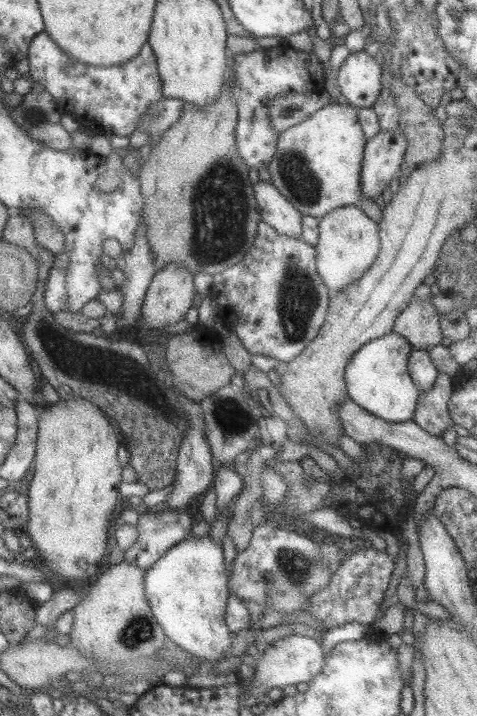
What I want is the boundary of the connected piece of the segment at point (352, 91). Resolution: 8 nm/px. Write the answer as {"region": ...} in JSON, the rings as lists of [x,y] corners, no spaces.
{"region":[[[353,51],[337,70],[337,86],[353,108],[369,108],[382,89],[381,67],[376,57],[365,51]]]}

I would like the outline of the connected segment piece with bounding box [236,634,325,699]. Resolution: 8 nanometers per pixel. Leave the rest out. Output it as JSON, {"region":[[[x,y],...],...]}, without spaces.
{"region":[[[291,634],[275,640],[273,644],[265,648],[257,660],[250,685],[244,684],[239,677],[236,683],[241,686],[241,690],[249,691],[249,695],[261,699],[263,694],[274,687],[282,690],[285,686],[296,686],[299,683],[308,684],[323,667],[324,656],[320,644],[313,638]]]}

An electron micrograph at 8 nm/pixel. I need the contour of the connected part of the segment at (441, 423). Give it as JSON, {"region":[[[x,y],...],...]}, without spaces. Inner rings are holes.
{"region":[[[438,372],[430,389],[419,391],[412,421],[429,434],[440,436],[450,426],[447,404],[452,391],[452,379]]]}

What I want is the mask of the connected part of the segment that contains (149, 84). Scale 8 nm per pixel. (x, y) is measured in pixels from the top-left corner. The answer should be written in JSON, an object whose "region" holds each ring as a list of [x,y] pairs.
{"region":[[[43,30],[30,40],[27,56],[30,79],[42,84],[43,88],[57,100],[57,104],[61,104],[57,106],[61,114],[69,112],[68,114],[74,116],[79,125],[86,127],[93,135],[128,137],[137,128],[139,117],[146,113],[148,104],[163,97],[156,58],[147,41],[127,62],[91,66],[71,58]]]}

